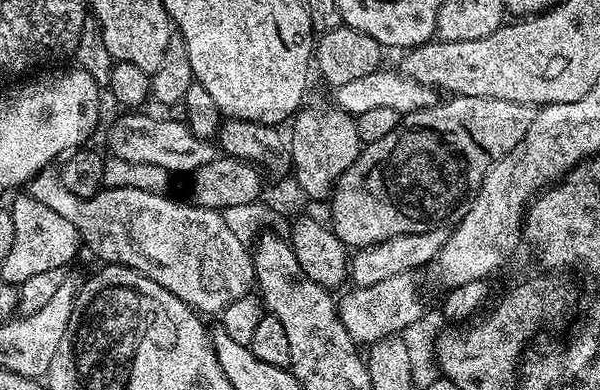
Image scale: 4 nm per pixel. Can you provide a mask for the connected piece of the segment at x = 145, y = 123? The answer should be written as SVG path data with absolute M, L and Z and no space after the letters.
M126 111L122 118L115 123L110 129L110 134L106 137L106 145L110 148L108 151L110 157L119 157L130 163L152 163L152 167L164 167L172 175L178 175L178 173L186 173L185 175L191 174L195 169L199 169L204 165L204 163L212 163L216 156L216 149L210 141L205 141L204 139L196 139L196 135L192 135L192 131L188 126L186 126L185 120L178 119L178 121L165 121L162 117L149 117L148 114L142 113L146 111Z

